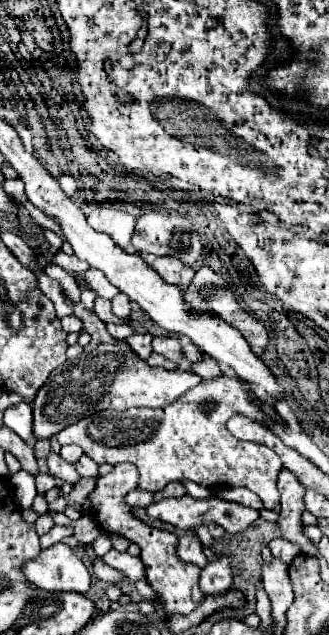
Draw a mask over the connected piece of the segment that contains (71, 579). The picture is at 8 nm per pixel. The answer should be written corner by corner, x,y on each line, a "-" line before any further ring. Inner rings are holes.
59,542
43,548
37,558
23,564
25,578
37,588
49,592
81,592
91,586
91,574
75,550

